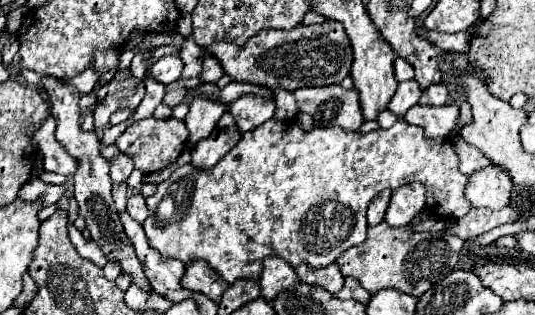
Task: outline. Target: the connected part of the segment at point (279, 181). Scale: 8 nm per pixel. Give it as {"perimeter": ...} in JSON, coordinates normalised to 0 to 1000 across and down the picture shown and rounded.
{"perimeter":[[[508,371],[493,397],[456,422],[449,454],[437,473],[430,473],[430,486],[419,492],[396,537],[366,537],[359,517],[348,517],[348,524],[333,530],[310,575],[303,575],[295,587],[292,613],[273,632],[280,683],[269,702],[269,727],[273,727],[273,752],[280,765],[280,784],[299,797],[307,816],[329,816],[340,835],[355,835],[359,822],[381,822],[426,898],[437,898],[441,886],[482,886],[486,867],[490,867],[490,822],[501,816],[501,810],[527,816],[546,848],[557,848],[561,835],[572,835],[579,848],[609,848],[609,841],[624,835],[647,790],[654,790],[662,778],[673,778],[684,759],[684,727],[688,727],[684,657],[688,657],[688,644],[710,606],[740,600],[740,594],[748,594],[755,581],[770,581],[770,575],[785,575],[793,587],[796,600],[796,657],[819,689],[860,695],[882,663],[879,638],[867,625],[867,594],[875,581],[875,562],[860,549],[856,498],[852,498],[852,486],[845,473],[845,448],[837,448],[837,441],[800,441],[785,403],[763,397],[751,378],[744,378],[729,410],[707,410],[707,416],[692,416],[692,422],[677,429],[669,416],[647,416],[639,403],[587,403],[583,416],[568,416],[553,384],[523,384],[523,378]]]}

